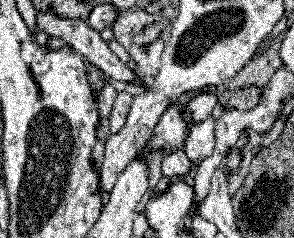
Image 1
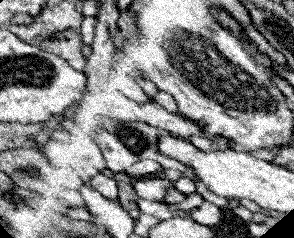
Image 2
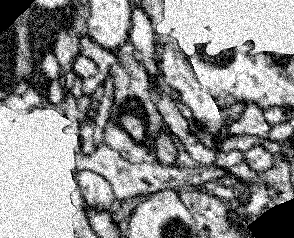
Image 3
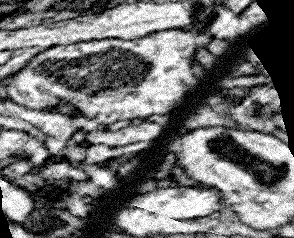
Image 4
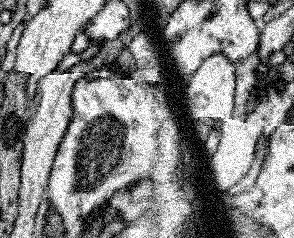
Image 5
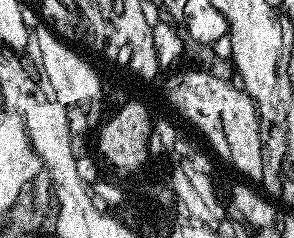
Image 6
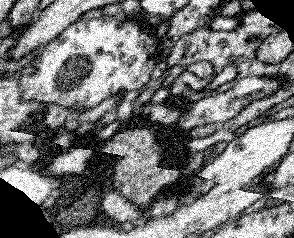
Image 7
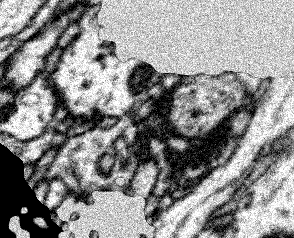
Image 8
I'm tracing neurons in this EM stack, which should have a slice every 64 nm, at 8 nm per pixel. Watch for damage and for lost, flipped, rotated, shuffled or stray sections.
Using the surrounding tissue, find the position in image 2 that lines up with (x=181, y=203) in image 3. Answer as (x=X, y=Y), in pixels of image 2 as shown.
(x=67, y=70)

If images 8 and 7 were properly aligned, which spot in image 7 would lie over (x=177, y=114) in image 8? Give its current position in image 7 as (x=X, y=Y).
(x=145, y=137)

